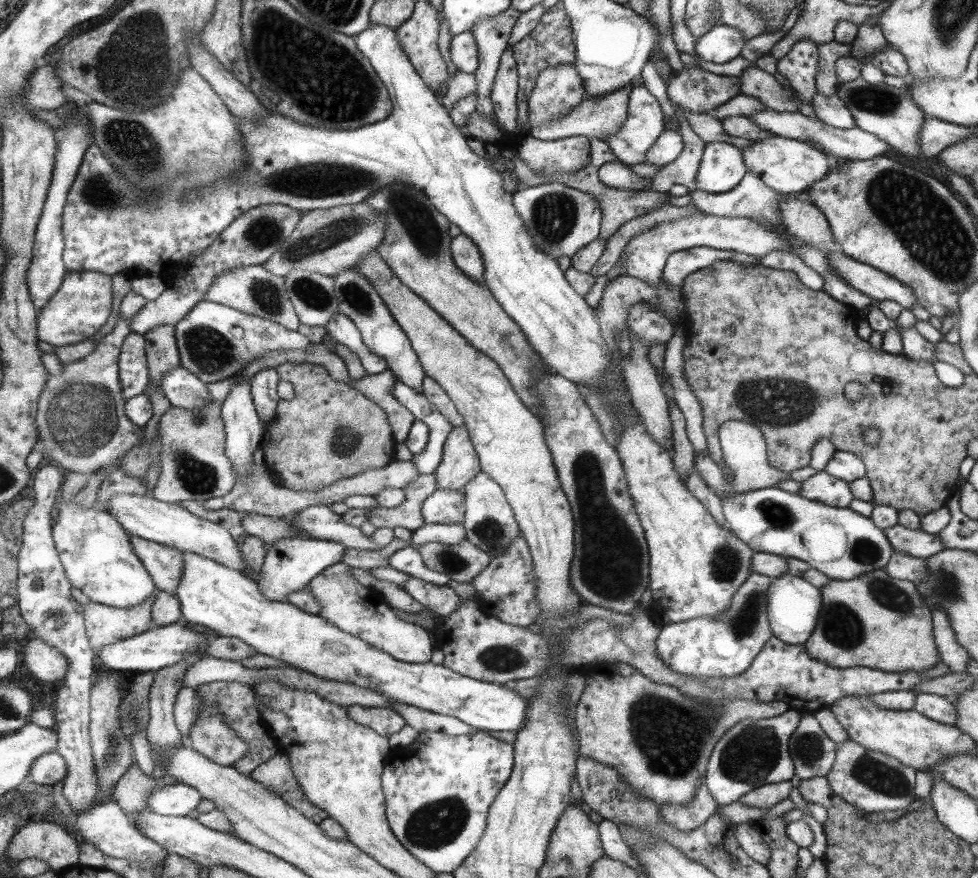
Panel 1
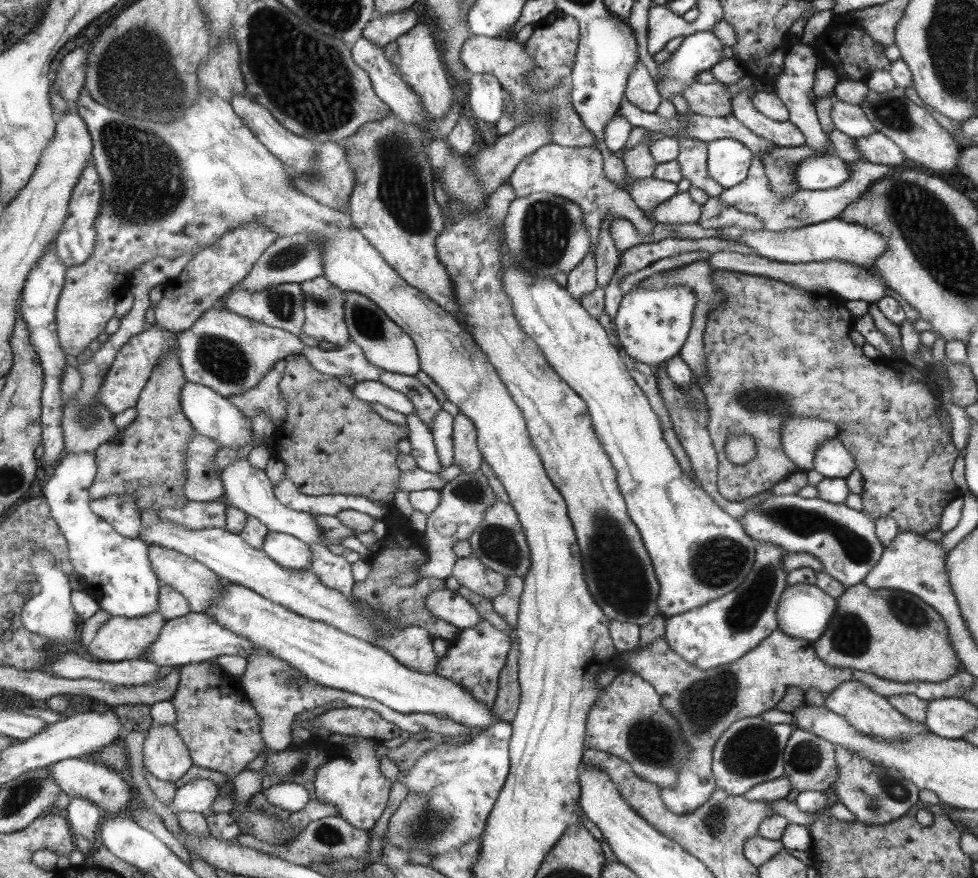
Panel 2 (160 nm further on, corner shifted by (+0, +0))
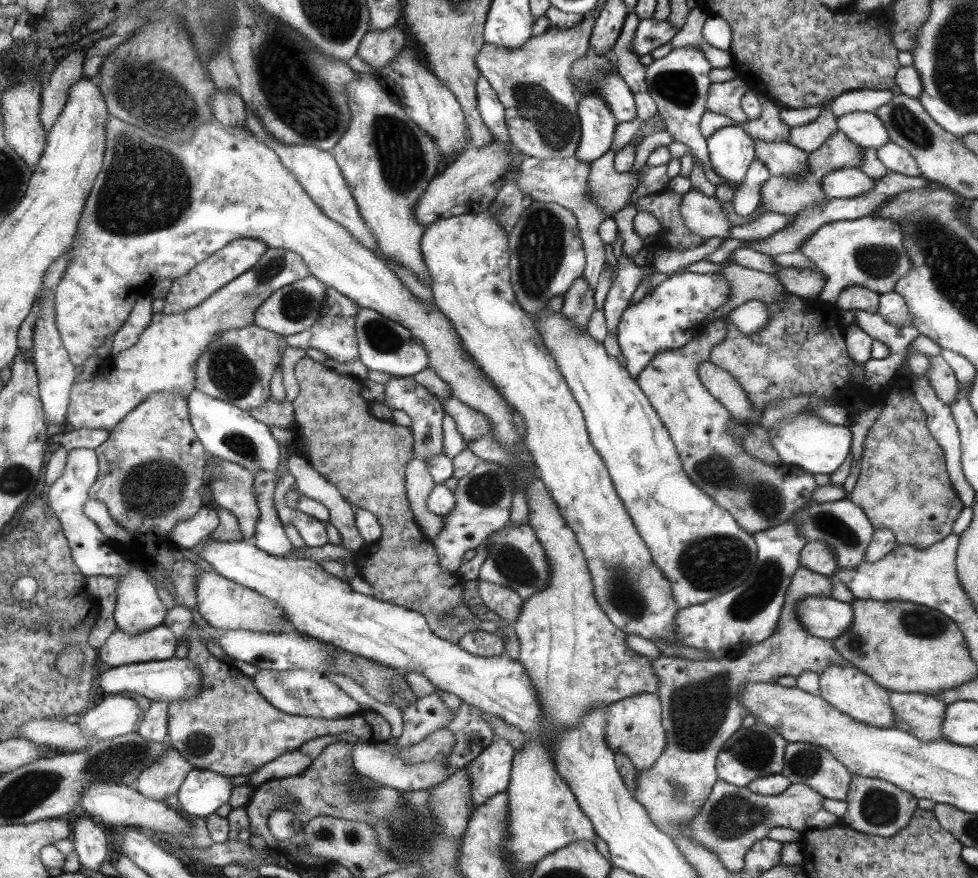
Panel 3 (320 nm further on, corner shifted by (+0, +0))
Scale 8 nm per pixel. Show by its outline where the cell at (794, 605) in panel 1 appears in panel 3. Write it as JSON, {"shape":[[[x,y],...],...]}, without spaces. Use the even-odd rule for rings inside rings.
{"shape":[[[808,596],[796,605],[796,615],[813,636],[833,640],[850,627],[853,609],[850,603],[837,601],[831,596]]]}

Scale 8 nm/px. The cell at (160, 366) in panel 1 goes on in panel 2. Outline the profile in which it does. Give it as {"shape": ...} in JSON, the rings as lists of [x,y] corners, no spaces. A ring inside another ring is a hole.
{"shape":[[[167,351],[162,360],[153,368],[152,376],[145,384],[144,391],[140,392],[134,409],[135,419],[120,432],[119,442],[103,444],[95,453],[98,464],[98,475],[90,490],[92,500],[113,496],[114,494],[128,494],[135,500],[139,513],[150,508],[157,515],[162,508],[181,508],[187,503],[188,497],[184,495],[186,479],[185,449],[190,434],[194,432],[192,425],[180,407],[180,393],[187,378],[184,377],[176,351]]]}

